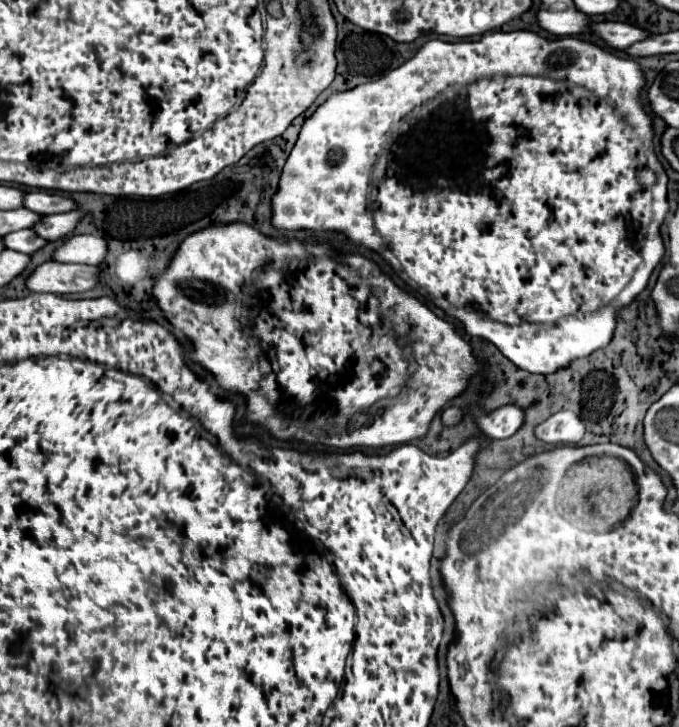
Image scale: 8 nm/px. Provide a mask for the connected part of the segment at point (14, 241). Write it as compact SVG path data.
M21 229L21 231L13 231L9 235L3 235L5 239L5 249L11 249L11 251L21 251L25 255L31 255L35 253L37 249L41 249L47 241L45 239L39 239L33 229Z

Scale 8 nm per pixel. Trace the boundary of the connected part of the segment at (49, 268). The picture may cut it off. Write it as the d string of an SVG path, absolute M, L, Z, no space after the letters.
M47 261L39 265L27 279L25 287L33 293L47 291L47 293L83 293L95 287L99 269L91 265L65 265L57 261Z

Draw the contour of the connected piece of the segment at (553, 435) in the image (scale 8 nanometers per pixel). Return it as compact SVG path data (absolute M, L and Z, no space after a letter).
M559 411L537 425L535 435L551 445L575 445L585 435L585 425L573 411Z

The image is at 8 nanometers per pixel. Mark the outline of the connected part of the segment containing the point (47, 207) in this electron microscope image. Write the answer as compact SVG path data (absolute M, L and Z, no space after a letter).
M29 191L23 199L23 207L39 215L49 215L49 213L73 211L77 205L71 199L61 197L61 195L53 195L47 191Z

